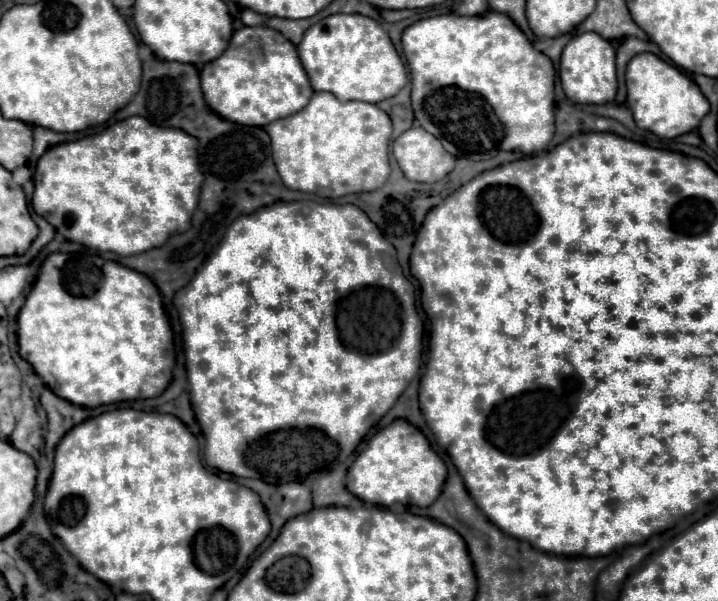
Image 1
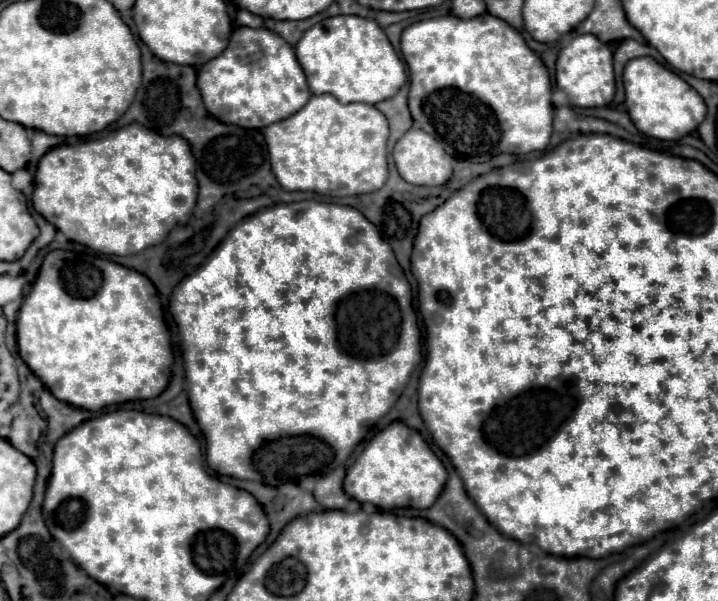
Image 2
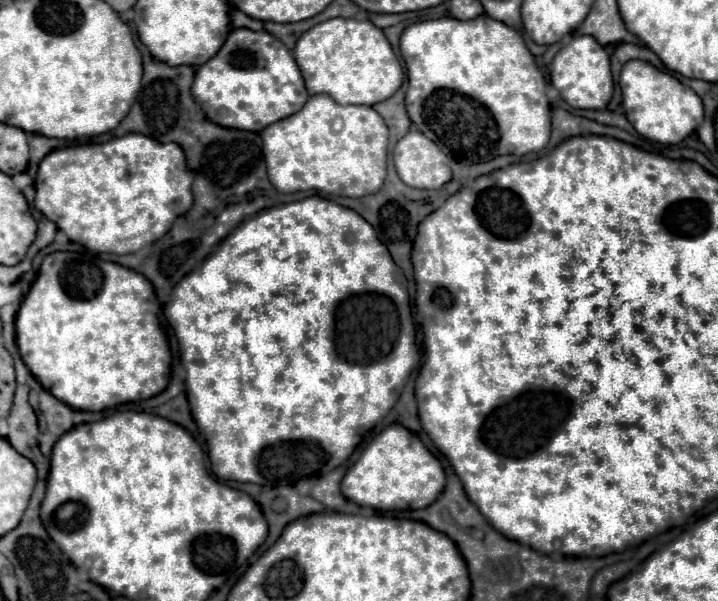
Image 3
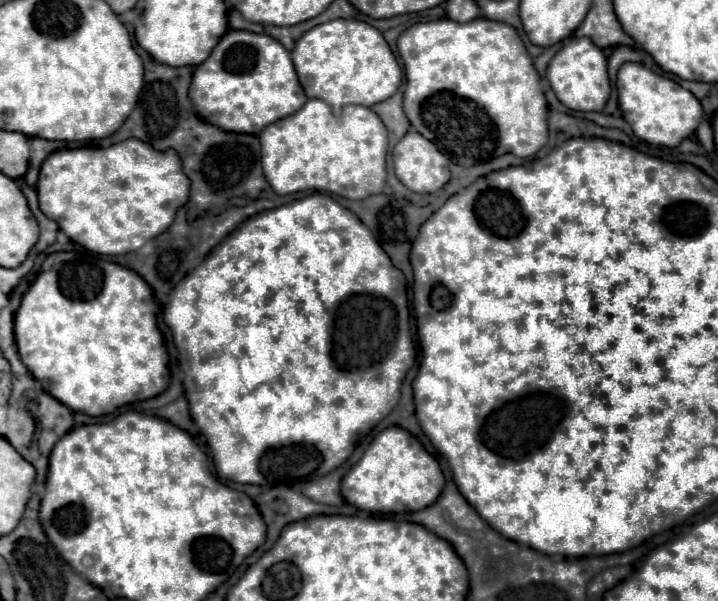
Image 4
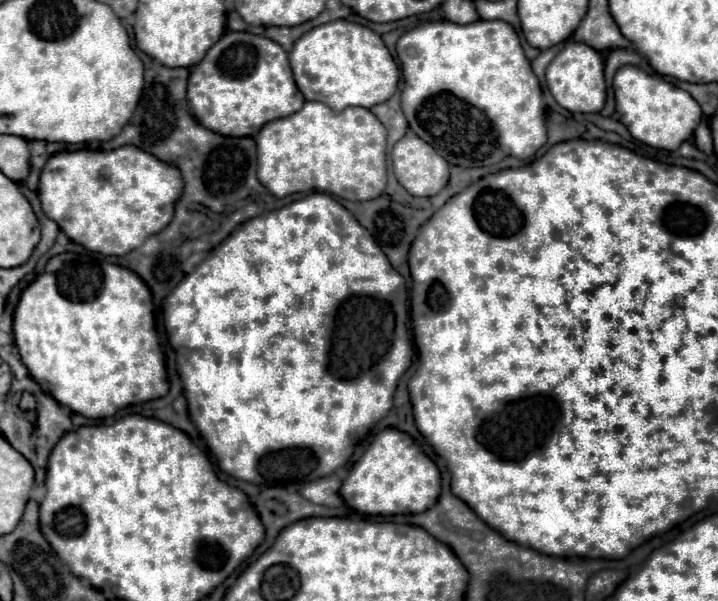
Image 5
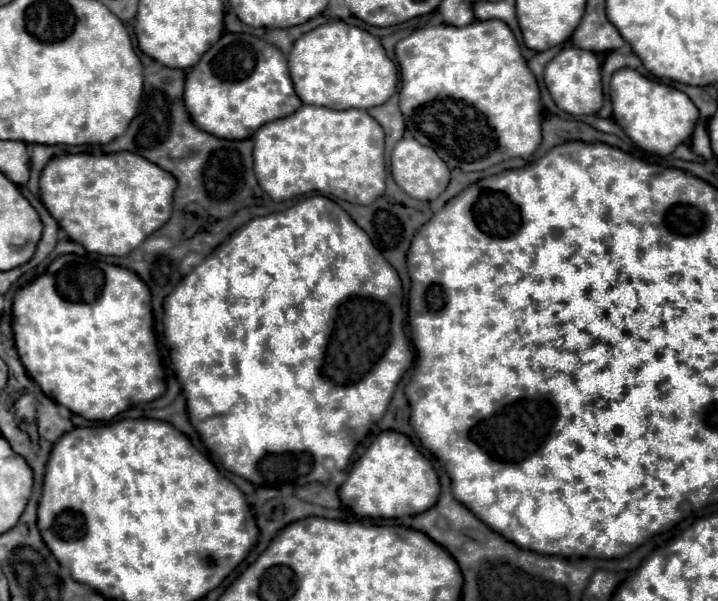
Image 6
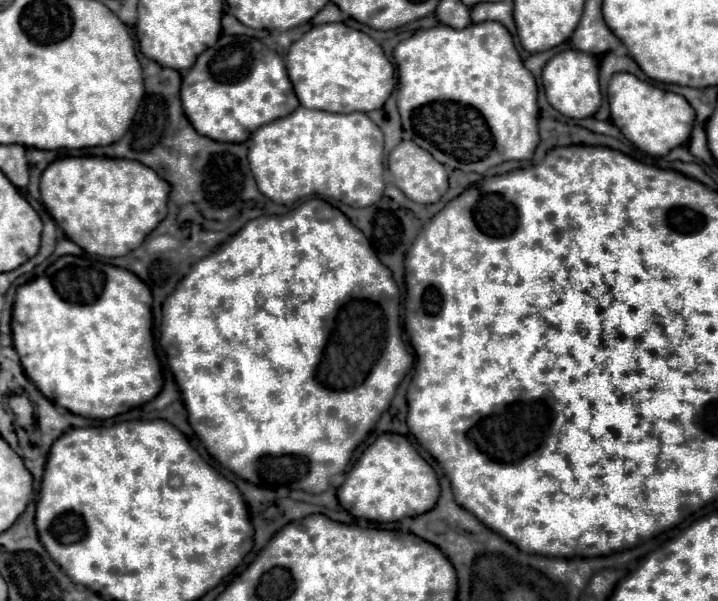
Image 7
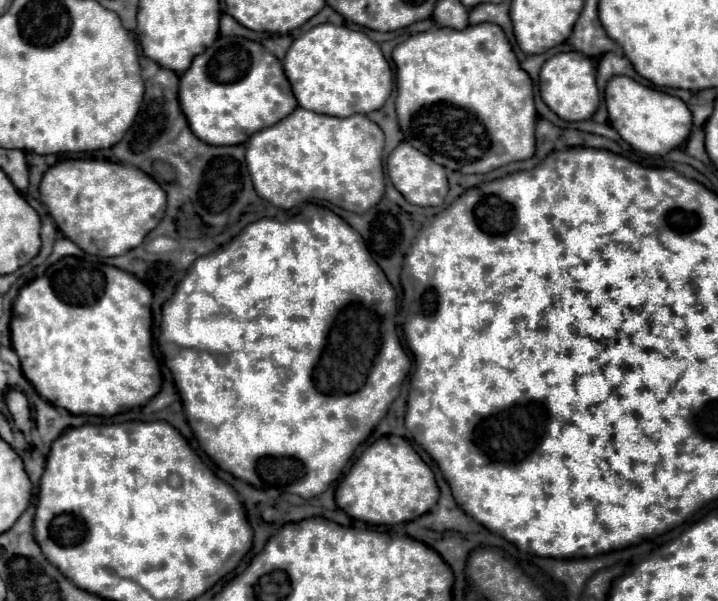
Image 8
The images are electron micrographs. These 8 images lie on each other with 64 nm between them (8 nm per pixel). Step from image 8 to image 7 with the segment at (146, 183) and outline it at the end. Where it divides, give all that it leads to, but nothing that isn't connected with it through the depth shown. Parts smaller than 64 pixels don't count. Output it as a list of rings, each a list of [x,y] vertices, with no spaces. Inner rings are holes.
[[[66,156],[54,160],[42,174],[40,194],[64,234],[96,256],[126,256],[166,218],[170,184],[138,160]]]

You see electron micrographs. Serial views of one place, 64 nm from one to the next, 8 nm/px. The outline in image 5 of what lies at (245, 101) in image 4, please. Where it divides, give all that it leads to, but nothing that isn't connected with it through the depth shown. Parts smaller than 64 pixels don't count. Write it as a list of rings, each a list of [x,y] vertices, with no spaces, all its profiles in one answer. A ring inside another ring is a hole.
[[[226,32],[208,50],[208,56],[192,68],[188,80],[188,102],[196,120],[206,128],[212,128],[222,136],[256,136],[264,124],[298,112],[306,100],[294,82],[288,54],[280,44],[250,32]]]

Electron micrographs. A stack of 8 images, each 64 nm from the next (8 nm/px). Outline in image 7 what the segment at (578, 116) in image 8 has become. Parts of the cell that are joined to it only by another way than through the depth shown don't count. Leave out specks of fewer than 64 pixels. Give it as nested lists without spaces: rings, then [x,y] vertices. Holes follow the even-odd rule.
[[[564,50],[556,54],[542,72],[542,84],[548,102],[568,118],[588,118],[594,116],[602,104],[600,84],[598,84],[598,60],[592,54],[580,50]]]

